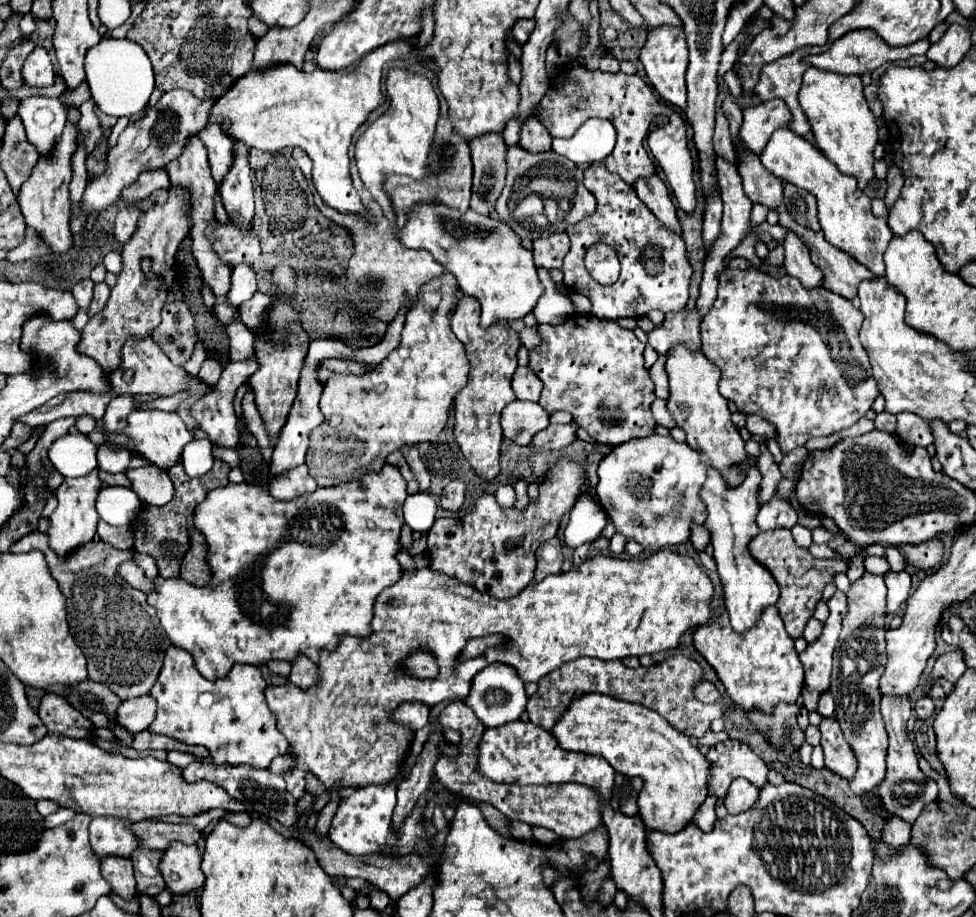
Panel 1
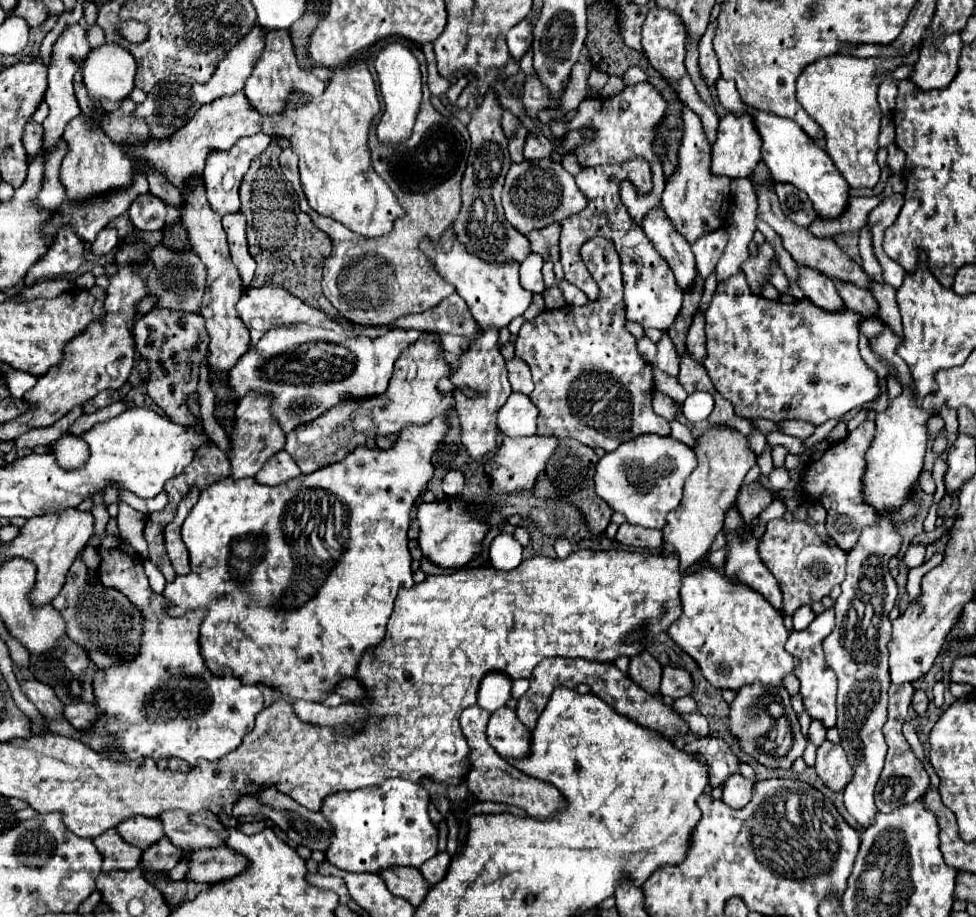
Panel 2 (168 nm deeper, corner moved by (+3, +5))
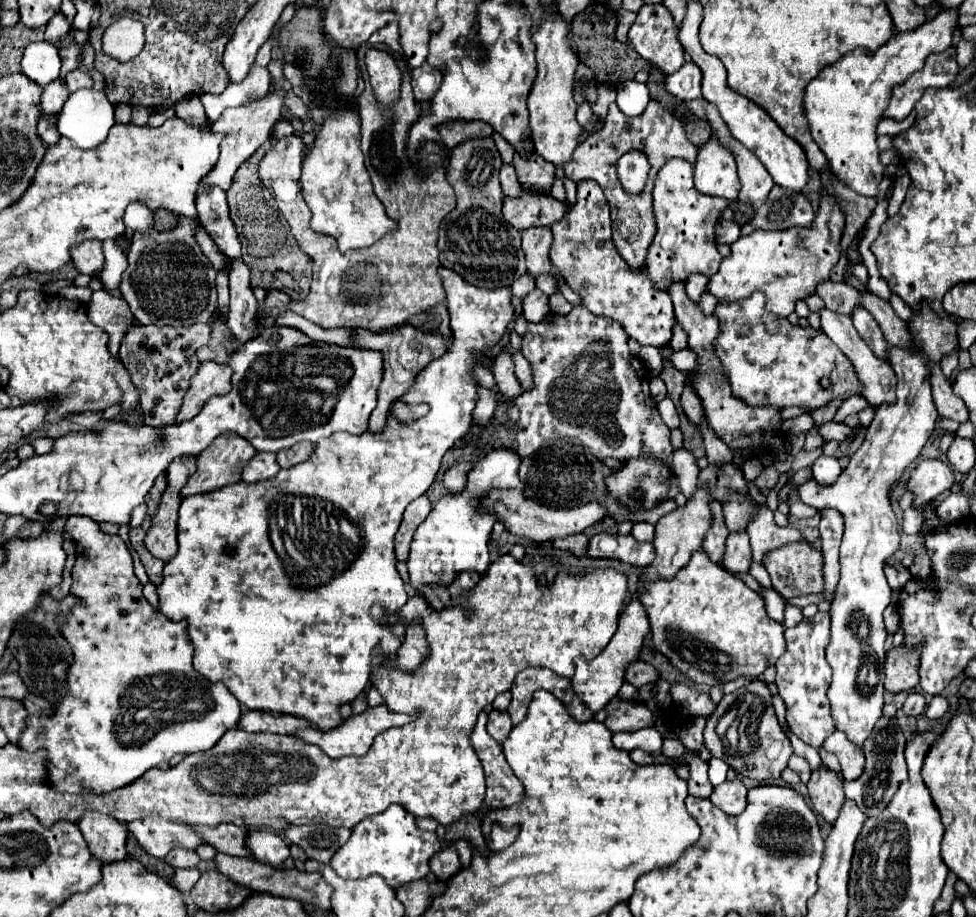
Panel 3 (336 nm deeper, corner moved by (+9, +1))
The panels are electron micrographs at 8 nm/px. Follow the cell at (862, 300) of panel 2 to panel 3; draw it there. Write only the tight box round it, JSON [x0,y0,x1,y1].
[851,306,887,358]

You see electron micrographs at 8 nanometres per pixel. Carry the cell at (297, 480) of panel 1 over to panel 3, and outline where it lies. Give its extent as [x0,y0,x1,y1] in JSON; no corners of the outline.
[243,452,279,482]

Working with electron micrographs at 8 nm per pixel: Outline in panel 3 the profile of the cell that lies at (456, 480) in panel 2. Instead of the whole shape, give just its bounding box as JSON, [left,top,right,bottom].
[443,462,471,494]

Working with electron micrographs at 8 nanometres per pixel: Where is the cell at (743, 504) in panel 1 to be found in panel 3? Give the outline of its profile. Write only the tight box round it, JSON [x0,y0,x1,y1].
[761,588,785,622]

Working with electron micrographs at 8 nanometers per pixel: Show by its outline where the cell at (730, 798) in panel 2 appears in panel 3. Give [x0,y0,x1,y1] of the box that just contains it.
[711,778,747,814]

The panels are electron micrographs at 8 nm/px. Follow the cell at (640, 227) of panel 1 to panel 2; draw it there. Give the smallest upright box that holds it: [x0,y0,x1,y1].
[561,166,683,330]

